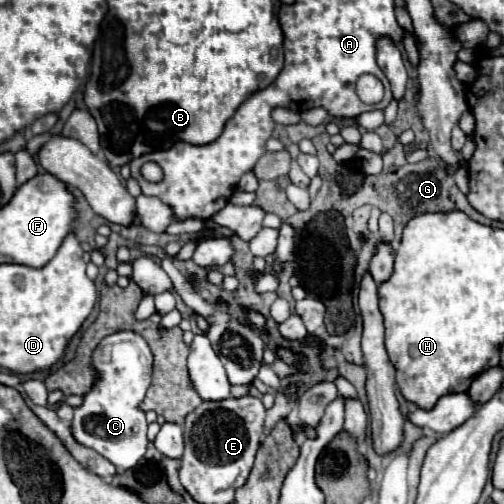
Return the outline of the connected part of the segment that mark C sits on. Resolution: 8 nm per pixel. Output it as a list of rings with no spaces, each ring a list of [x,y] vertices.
[[[120,331],[104,337],[92,351],[96,379],[84,395],[82,405],[74,409],[72,433],[76,441],[98,451],[120,471],[132,469],[144,457],[148,447],[148,423],[140,403],[152,381],[152,361],[154,357],[148,343],[134,331]]]

